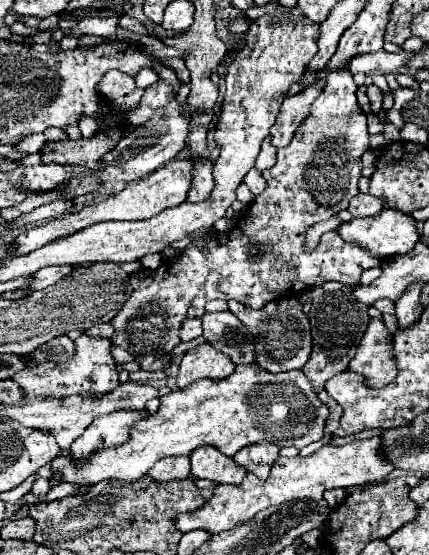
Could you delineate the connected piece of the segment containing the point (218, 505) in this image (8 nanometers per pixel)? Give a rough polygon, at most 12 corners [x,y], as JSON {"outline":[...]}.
{"outline":[[381,437],[279,457],[177,517],[213,535],[291,499],[385,483]]}

